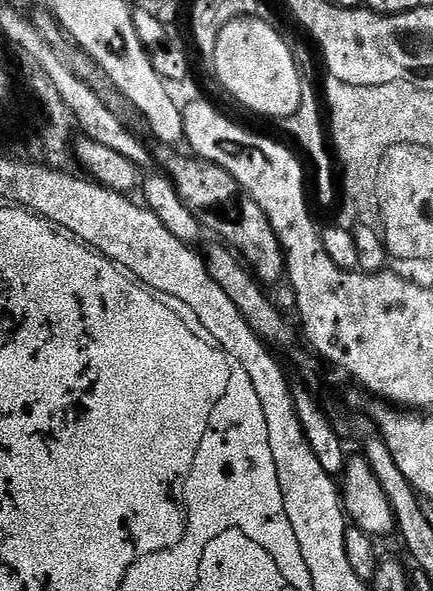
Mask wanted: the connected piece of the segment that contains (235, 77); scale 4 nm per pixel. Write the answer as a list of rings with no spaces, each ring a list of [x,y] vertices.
[[[243,16],[229,22],[221,30],[215,47],[215,76],[223,88],[239,104],[244,104],[259,116],[292,116],[301,106],[301,90],[305,80],[299,77],[295,56],[283,36],[268,21],[253,16]]]

